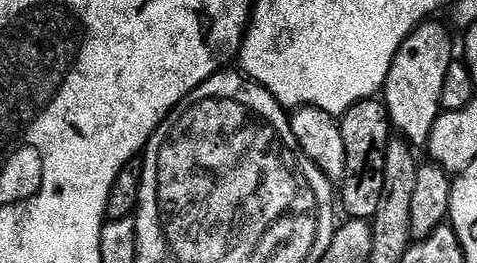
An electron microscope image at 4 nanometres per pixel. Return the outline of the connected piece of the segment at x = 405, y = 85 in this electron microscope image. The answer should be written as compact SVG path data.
M429 19L418 25L401 44L391 63L391 71L387 75L383 90L383 104L386 111L389 112L392 128L396 132L398 129L401 132L398 134L413 147L424 146L429 140L429 133L443 109L441 92L445 89L445 76L449 73L449 64L453 61L453 41L449 38L450 30L448 28L445 30L439 22L433 20L437 19Z

